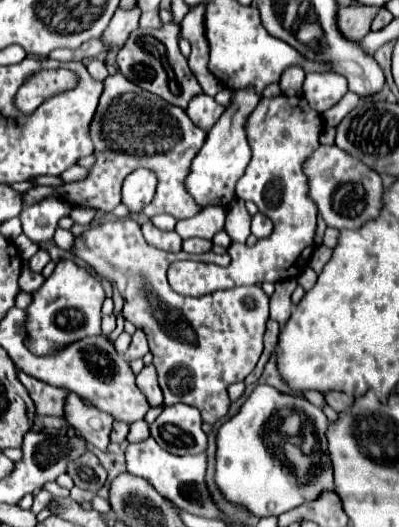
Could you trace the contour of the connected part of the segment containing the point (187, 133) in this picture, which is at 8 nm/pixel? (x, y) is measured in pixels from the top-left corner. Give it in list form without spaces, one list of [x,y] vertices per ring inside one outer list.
[[[121,73],[109,75],[105,81],[103,95],[99,99],[99,107],[91,119],[89,135],[93,141],[93,157],[97,163],[89,169],[83,181],[63,183],[61,187],[33,187],[23,193],[23,205],[33,205],[43,201],[45,197],[59,197],[65,203],[77,207],[89,207],[97,211],[113,211],[121,201],[121,183],[135,169],[153,169],[157,175],[157,191],[153,201],[143,208],[148,217],[169,213],[175,219],[187,219],[199,213],[199,207],[185,191],[183,181],[189,173],[191,159],[197,155],[201,145],[205,143],[207,131],[199,129],[185,117],[181,107],[169,105],[167,101],[151,95],[125,79]]]

